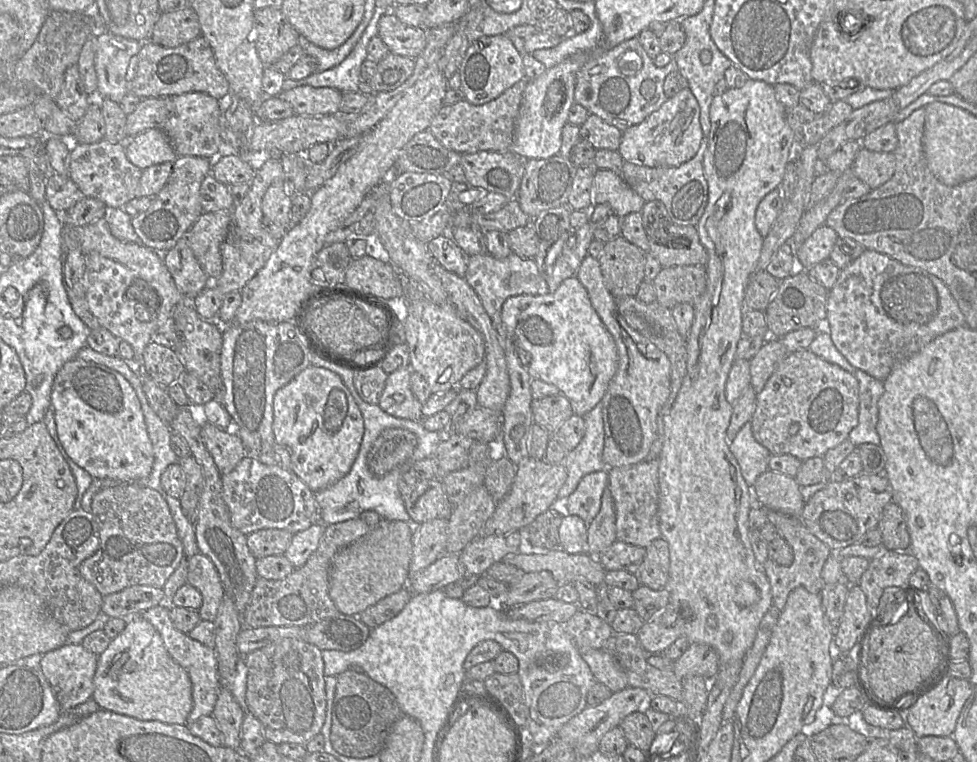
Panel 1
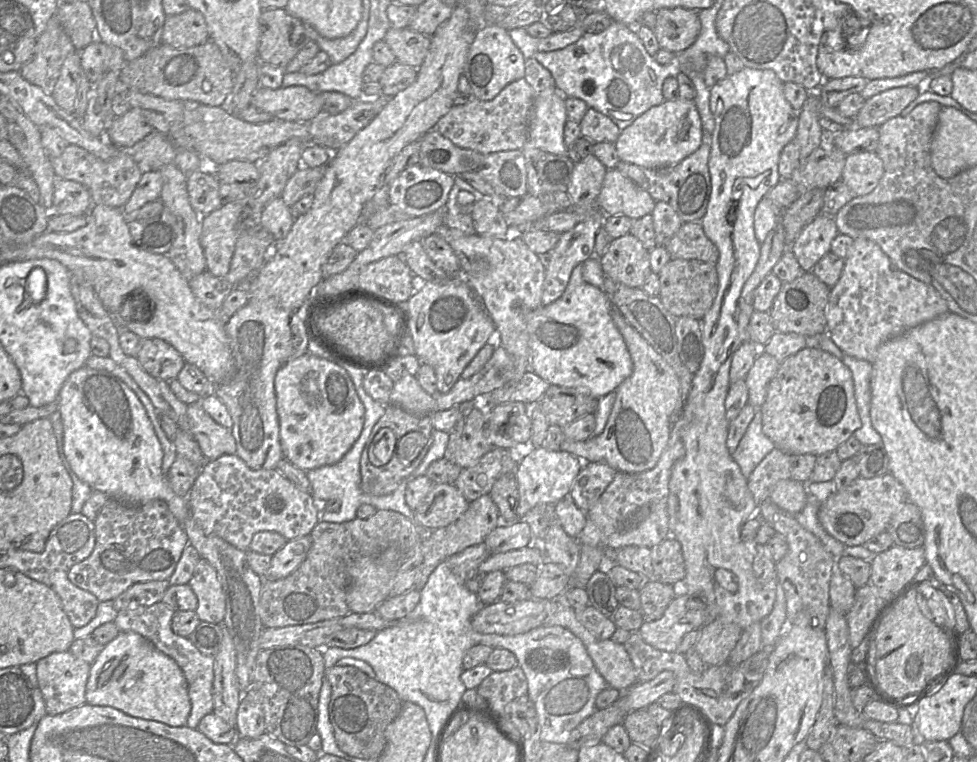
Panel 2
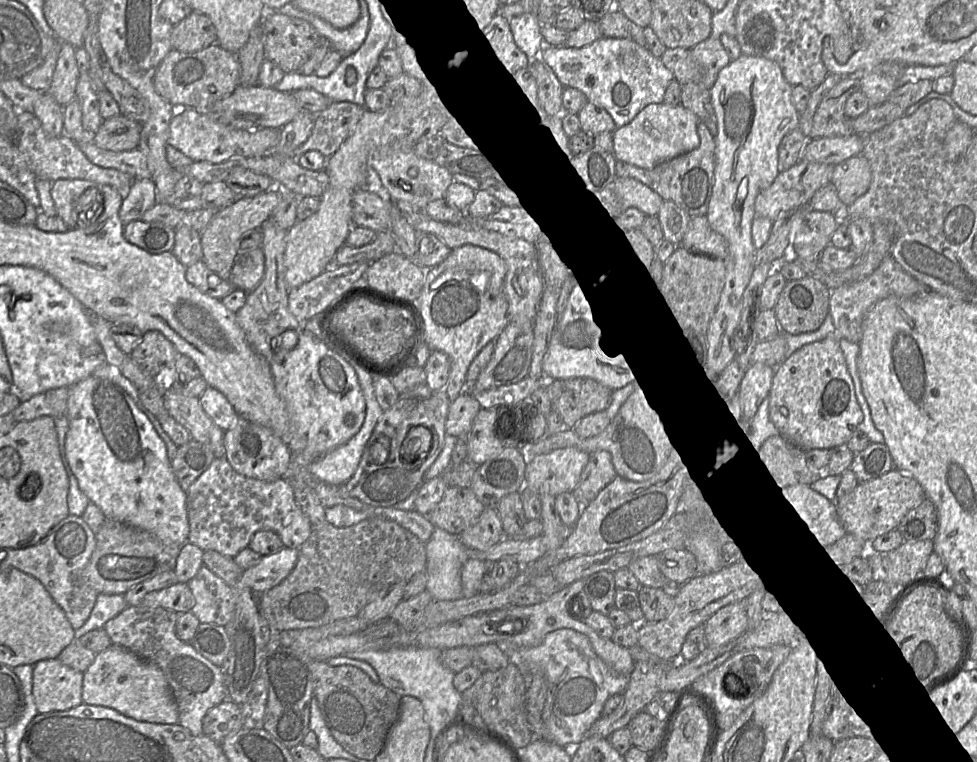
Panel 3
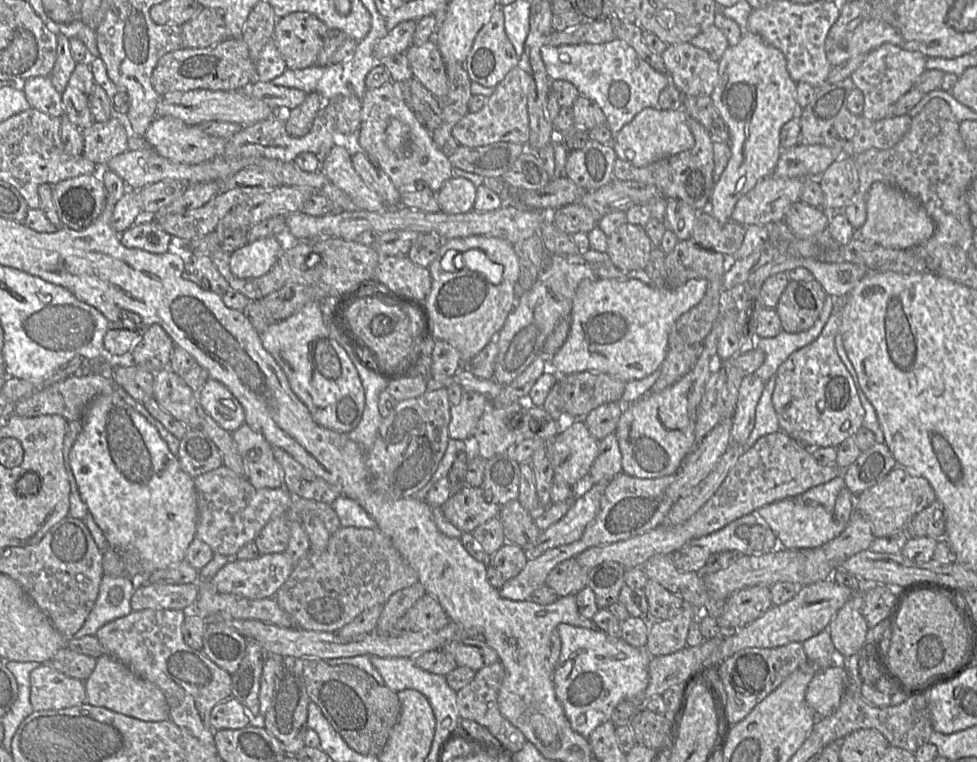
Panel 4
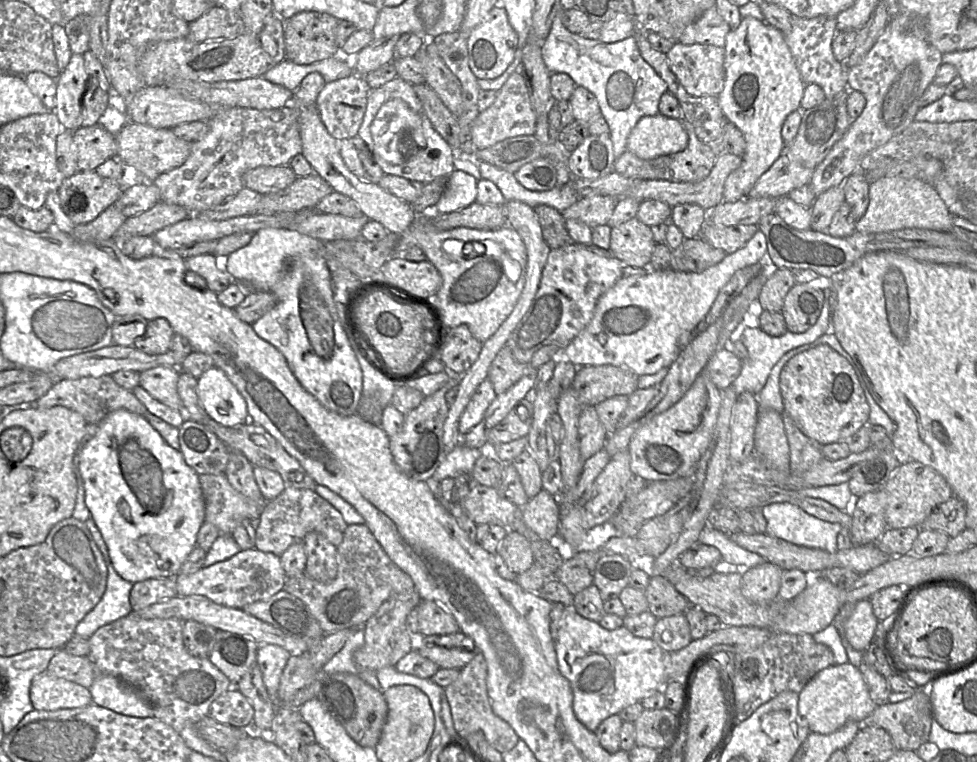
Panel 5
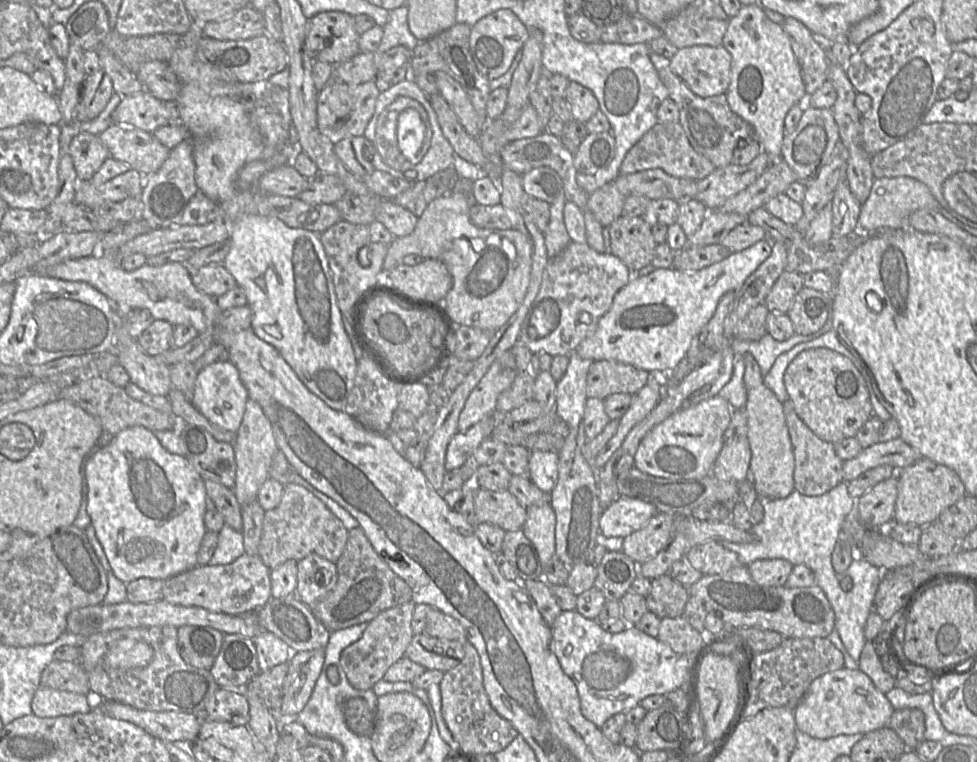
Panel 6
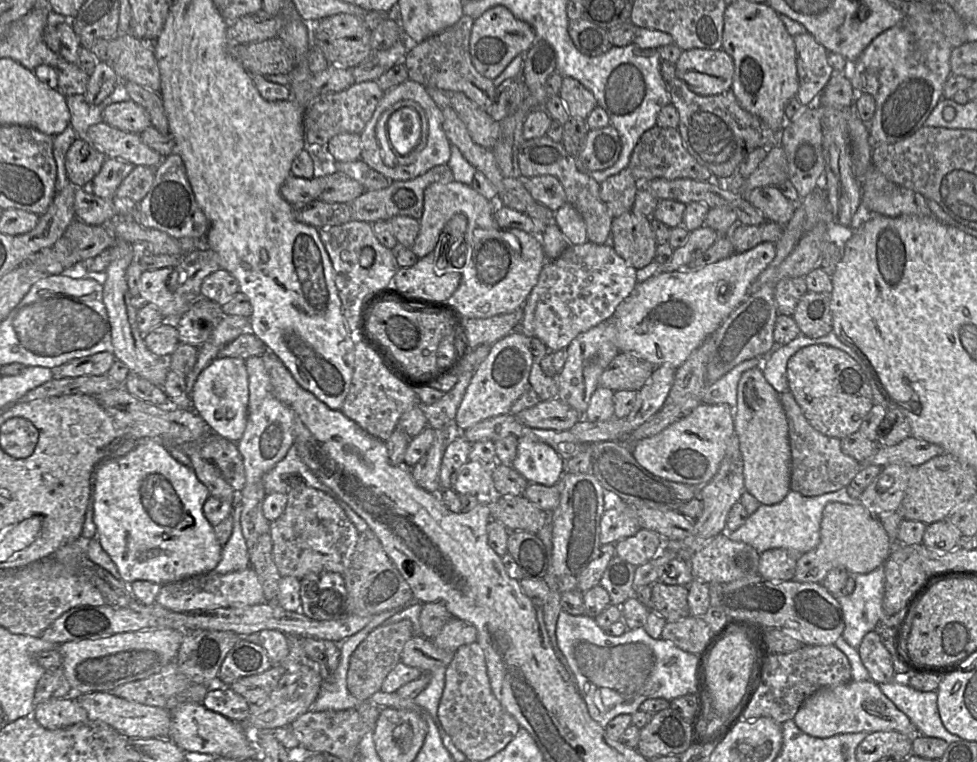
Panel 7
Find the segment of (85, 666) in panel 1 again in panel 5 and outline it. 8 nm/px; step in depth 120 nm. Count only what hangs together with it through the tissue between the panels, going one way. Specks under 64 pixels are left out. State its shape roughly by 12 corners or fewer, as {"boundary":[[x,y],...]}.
{"boundary":[[47,669],[33,678],[35,710],[79,708],[93,703],[89,688]]}

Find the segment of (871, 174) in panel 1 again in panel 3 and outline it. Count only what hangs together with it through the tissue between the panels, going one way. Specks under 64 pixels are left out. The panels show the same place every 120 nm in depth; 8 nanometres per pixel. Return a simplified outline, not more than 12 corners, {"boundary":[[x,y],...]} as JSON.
{"boundary":[[856,155],[834,166],[830,183],[842,207],[867,192],[868,160]]}

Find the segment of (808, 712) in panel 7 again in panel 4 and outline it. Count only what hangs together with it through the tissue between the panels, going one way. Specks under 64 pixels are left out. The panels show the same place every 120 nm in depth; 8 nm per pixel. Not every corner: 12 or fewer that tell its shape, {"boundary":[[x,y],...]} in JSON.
{"boundary":[[844,666],[819,670],[805,699],[819,718],[839,707]]}

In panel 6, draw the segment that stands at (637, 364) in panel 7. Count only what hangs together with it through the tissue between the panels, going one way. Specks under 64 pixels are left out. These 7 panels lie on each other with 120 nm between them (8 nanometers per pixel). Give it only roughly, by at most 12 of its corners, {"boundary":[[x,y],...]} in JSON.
{"boundary":[[614,360],[594,361],[587,397],[634,395],[648,371]]}

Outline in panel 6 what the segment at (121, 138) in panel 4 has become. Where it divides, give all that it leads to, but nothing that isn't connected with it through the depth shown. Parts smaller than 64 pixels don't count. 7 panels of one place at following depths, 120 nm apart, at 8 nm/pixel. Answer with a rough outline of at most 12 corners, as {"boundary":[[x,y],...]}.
{"boundary":[[76,132],[68,148],[78,181],[110,156],[98,135]]}

